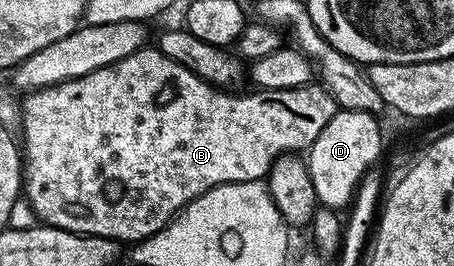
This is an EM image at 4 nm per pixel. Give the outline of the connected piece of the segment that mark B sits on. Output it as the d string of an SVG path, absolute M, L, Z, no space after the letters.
M145 46L139 48L130 58L122 58L122 62L114 62L110 66L102 66L102 70L94 70L82 78L67 80L49 88L39 88L37 92L29 92L23 97L22 107L18 112L18 124L24 127L22 136L22 167L24 170L23 195L36 214L37 221L49 228L61 228L78 232L81 236L101 236L121 242L139 242L158 230L167 228L169 222L178 212L192 200L197 200L211 188L223 184L241 184L242 182L263 181L272 169L272 163L285 154L300 154L312 147L312 143L322 134L326 122L337 112L335 99L323 83L313 82L306 86L298 86L290 90L251 90L245 96L236 96L235 91L216 88L198 78L186 66L178 61L166 58L159 47Z

